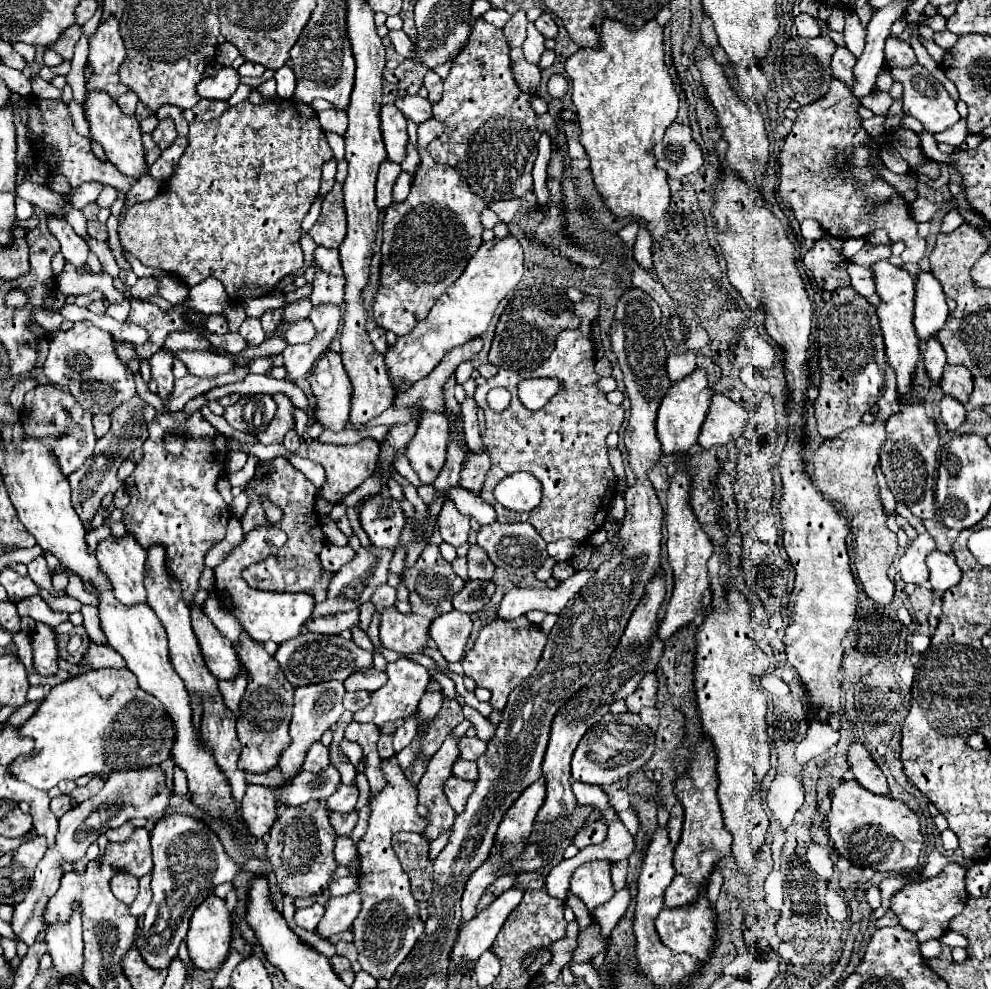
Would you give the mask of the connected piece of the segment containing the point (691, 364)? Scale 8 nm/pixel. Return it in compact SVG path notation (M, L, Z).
M691 351L683 353L683 355L669 355L669 359L667 359L667 373L669 373L669 379L673 383L691 375L695 371L695 367L697 367L695 355Z

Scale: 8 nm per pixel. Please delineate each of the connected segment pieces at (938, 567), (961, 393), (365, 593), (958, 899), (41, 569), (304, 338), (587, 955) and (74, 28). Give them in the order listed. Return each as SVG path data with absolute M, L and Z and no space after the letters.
M931 551L931 555L927 555L925 563L929 567L929 583L933 585L935 591L945 593L949 587L953 587L961 581L961 569L957 567L953 553Z
M945 365L941 389L945 395L955 397L957 401L965 403L973 391L973 375L963 365Z
M371 547L371 551L361 549L361 551L353 557L353 561L349 561L347 565L343 565L343 567L333 575L333 579L331 579L331 583L329 583L329 587L327 587L327 599L325 599L323 603L317 603L317 605L315 605L315 611L311 613L311 617L309 617L307 621L315 619L315 617L323 617L323 615L333 615L333 613L339 613L339 611L351 611L351 609L361 607L365 601L369 601L369 597L373 595L373 591L375 591L381 583L387 583L387 569L389 569L391 555L393 555L393 553L387 551L387 549L377 549L377 547Z
M947 863L947 867L925 881L915 881L899 889L891 897L891 911L897 915L899 925L903 925L907 931L915 933L919 941L929 941L929 939L939 939L947 929L949 921L959 915L969 899L965 891L965 869L957 863Z
M39 555L37 559L33 559L27 567L29 567L29 577L31 577L39 588L47 590L54 597L67 595L65 590L57 591L53 588L51 575L47 573L47 563L45 563L43 555Z
M295 319L287 321L279 327L285 343L307 343L315 335L315 327L309 319Z
M591 923L587 931L579 933L579 945L573 953L573 961L577 963L587 963L591 961L597 953L605 951L607 949L607 941L601 939L599 935L599 925L597 923Z
M71 25L67 31L63 31L63 35L57 39L57 43L51 47L55 49L63 59L71 59L73 57L73 47L81 37L81 27L79 25Z

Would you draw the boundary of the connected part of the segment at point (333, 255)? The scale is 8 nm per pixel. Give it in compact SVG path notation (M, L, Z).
M317 247L315 249L315 259L321 265L323 271L331 273L331 275L343 275L341 269L341 261L339 261L339 251L331 251L325 247Z

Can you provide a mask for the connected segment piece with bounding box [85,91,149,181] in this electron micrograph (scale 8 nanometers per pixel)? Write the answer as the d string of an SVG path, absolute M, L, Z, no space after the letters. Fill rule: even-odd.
M91 91L91 93L87 93L85 119L89 121L93 141L101 143L101 147L105 149L107 159L109 159L123 175L127 175L127 177L131 177L131 179L137 181L137 179L141 179L143 175L149 173L147 163L145 163L143 143L141 143L139 121L137 121L135 117L127 117L107 93L103 93L103 91Z

